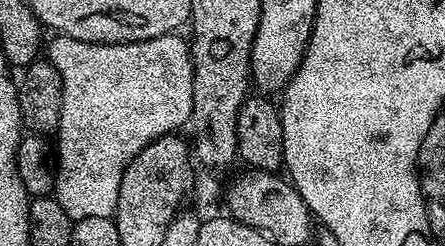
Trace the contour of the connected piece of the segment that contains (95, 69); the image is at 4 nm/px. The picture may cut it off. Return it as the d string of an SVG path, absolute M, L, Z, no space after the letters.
M172 34L169 36L158 36L148 40L138 40L128 44L90 44L81 42L77 38L56 35L55 41L51 45L48 43L45 48L46 59L50 60L53 66L57 66L57 74L61 74L63 83L63 97L61 98L61 118L59 119L59 130L57 139L59 139L59 156L57 152L57 167L55 168L55 187L53 195L55 200L65 210L65 214L71 216L72 221L81 218L105 218L106 216L114 217L115 207L117 206L117 194L121 186L121 178L133 162L133 158L149 142L153 142L162 136L170 136L180 131L179 127L186 125L191 118L193 110L193 76L194 62L191 60L191 49L188 41L182 40L182 35Z

